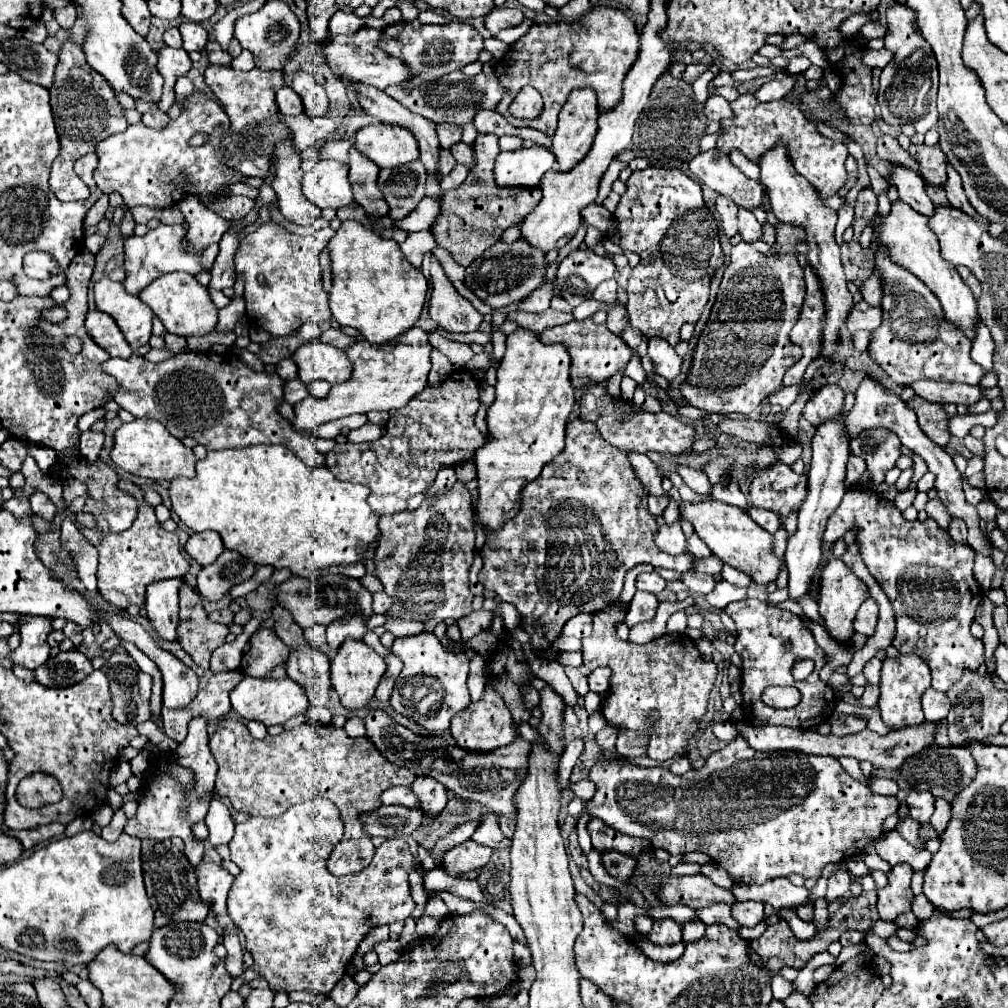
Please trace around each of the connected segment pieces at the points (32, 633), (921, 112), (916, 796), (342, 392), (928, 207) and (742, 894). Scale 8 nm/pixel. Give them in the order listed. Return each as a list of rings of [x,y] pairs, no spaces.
[[[25,615],[19,625],[19,631],[21,631],[21,645],[13,649],[7,657],[13,661],[13,665],[21,665],[35,671],[49,657],[47,635],[51,633],[51,619]]]
[[[893,3],[887,7],[887,35],[885,47],[893,53],[893,61],[881,71],[881,87],[877,101],[881,105],[883,121],[895,127],[913,125],[917,133],[927,133],[937,123],[937,61],[933,49],[919,37],[915,29],[915,13],[905,9],[905,3]]]
[[[898,791],[895,797],[899,803],[907,803],[909,815],[919,823],[929,821],[929,817],[933,815],[933,797],[927,791]]]
[[[419,327],[407,331],[403,337],[399,337],[395,345],[371,345],[369,341],[357,341],[357,345],[346,350],[346,355],[353,364],[353,377],[339,385],[333,385],[329,395],[323,399],[309,395],[293,405],[291,423],[297,427],[297,431],[307,431],[317,437],[317,431],[323,423],[341,419],[351,413],[369,413],[373,409],[401,409],[425,389],[427,373],[431,369],[429,353],[431,345],[427,341],[427,333]]]
[[[895,167],[893,175],[891,175],[891,185],[897,183],[897,189],[899,189],[899,197],[911,205],[917,213],[925,215],[925,217],[931,217],[931,213],[935,213],[935,205],[933,201],[927,197],[925,193],[925,183],[923,179],[917,175],[917,173],[911,173],[909,169],[903,169],[903,167]]]
[[[777,877],[762,885],[734,883],[731,887],[737,901],[757,899],[763,903],[771,903],[775,909],[779,907],[799,907],[809,903],[809,889],[807,887],[795,887],[787,877]]]

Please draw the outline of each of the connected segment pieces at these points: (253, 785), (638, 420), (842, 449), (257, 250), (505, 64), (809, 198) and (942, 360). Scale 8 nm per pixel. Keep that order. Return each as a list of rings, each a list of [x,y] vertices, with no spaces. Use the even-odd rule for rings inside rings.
[[[225,719],[219,723],[209,739],[209,749],[219,765],[217,783],[213,793],[227,797],[237,811],[261,817],[277,817],[297,803],[311,801],[313,797],[331,799],[345,823],[345,835],[329,857],[329,871],[333,875],[349,875],[365,869],[375,853],[371,837],[363,831],[357,813],[381,805],[379,797],[393,785],[411,785],[415,773],[395,767],[379,753],[367,737],[349,737],[343,729],[331,725],[303,723],[291,731],[275,737],[267,735],[257,741],[249,735],[247,727],[239,721]]]
[[[591,385],[585,389],[585,395],[581,397],[581,417],[585,421],[591,421],[597,425],[601,437],[609,441],[613,447],[625,451],[625,453],[687,453],[693,447],[695,441],[695,427],[679,421],[675,415],[669,415],[665,411],[661,413],[647,413],[643,407],[635,411],[633,401],[625,401],[621,395],[611,397],[607,393],[607,387],[603,385]]]
[[[845,411],[835,421],[825,421],[815,429],[811,449],[813,449],[813,461],[811,461],[811,483],[809,493],[799,509],[799,523],[797,531],[789,537],[785,563],[789,569],[789,599],[797,599],[807,593],[807,585],[811,577],[815,575],[815,569],[821,561],[821,537],[827,525],[829,515],[839,507],[839,501],[845,495],[845,469],[847,469],[847,457],[849,457],[849,441],[843,437],[843,417]]]
[[[267,221],[253,233],[245,235],[235,251],[235,273],[245,281],[247,319],[273,337],[293,335],[303,323],[329,321],[327,291],[323,289],[319,253],[335,235],[331,227],[319,229],[313,235],[293,235],[281,225]]]
[[[597,5],[589,13],[565,25],[533,23],[531,29],[509,47],[507,55],[497,65],[495,73],[509,89],[509,95],[503,97],[497,111],[505,119],[511,119],[515,127],[521,123],[521,127],[535,127],[547,135],[553,135],[557,127],[557,113],[567,101],[571,89],[593,87],[601,109],[611,109],[611,105],[617,105],[621,101],[621,81],[631,69],[631,61],[637,59],[637,51],[639,31],[635,23],[621,9],[613,9],[611,5]],[[523,85],[531,85],[543,95],[543,111],[539,117],[529,119],[529,123],[509,113],[509,105]]]
[[[775,145],[775,149],[771,149],[771,153],[763,153],[763,161],[759,161],[759,169],[761,169],[761,185],[765,187],[765,191],[771,199],[775,217],[785,223],[803,225],[807,229],[807,243],[811,247],[807,259],[823,283],[825,307],[827,307],[827,325],[823,331],[821,355],[829,357],[835,351],[835,345],[839,341],[837,329],[847,319],[847,315],[851,311],[851,303],[853,303],[841,263],[840,247],[835,243],[835,237],[833,237],[837,213],[819,201],[815,189],[811,189],[811,183],[805,177],[799,177],[799,173],[795,173],[795,167],[787,161],[787,151],[783,149],[783,145]]]
[[[883,251],[875,255],[875,265],[883,275],[883,323],[871,335],[869,353],[873,361],[883,365],[899,385],[911,385],[919,379],[979,385],[985,371],[969,357],[971,341],[959,327],[943,317],[943,307],[931,289],[909,271],[891,263]]]

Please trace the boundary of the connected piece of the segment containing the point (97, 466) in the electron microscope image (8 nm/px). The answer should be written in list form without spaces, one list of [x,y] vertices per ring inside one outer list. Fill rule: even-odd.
[[[75,455],[75,457],[61,457],[57,459],[57,463],[53,465],[51,473],[57,473],[57,479],[65,481],[65,479],[83,479],[87,485],[89,485],[89,499],[83,507],[83,511],[95,515],[97,519],[97,527],[101,531],[107,531],[107,533],[119,533],[119,531],[125,531],[131,527],[135,515],[137,515],[137,501],[127,495],[127,493],[121,493],[117,489],[117,473],[115,469],[111,469],[109,465],[97,461],[93,465],[89,465],[81,455]]]

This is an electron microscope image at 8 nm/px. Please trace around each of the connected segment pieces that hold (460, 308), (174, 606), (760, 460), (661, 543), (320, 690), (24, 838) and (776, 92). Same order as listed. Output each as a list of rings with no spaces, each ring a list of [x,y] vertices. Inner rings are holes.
[[[431,251],[425,253],[421,271],[431,285],[429,317],[449,333],[477,331],[483,315],[477,313],[471,301],[453,287],[453,281],[447,277],[439,259]]]
[[[163,579],[163,581],[153,581],[147,587],[145,593],[145,609],[147,617],[157,629],[157,633],[167,639],[175,641],[175,625],[179,621],[179,587],[183,585],[183,579]]]
[[[761,447],[759,453],[757,453],[755,467],[767,467],[767,465],[771,465],[771,463],[775,463],[775,461],[777,461],[777,457],[775,457],[773,449],[771,449],[771,447]]]
[[[671,523],[671,525],[661,525],[655,533],[655,543],[661,551],[679,555],[685,551],[685,535],[681,531],[680,523]]]
[[[309,645],[291,653],[287,675],[299,683],[311,705],[327,705],[333,691],[329,681],[329,657]]]
[[[51,823],[51,825],[41,825],[41,827],[35,827],[35,829],[23,829],[23,831],[19,831],[19,833],[15,833],[15,829],[3,829],[3,833],[5,835],[11,835],[11,837],[15,837],[15,839],[19,839],[21,841],[21,845],[23,845],[23,849],[31,849],[31,847],[35,847],[37,843],[43,843],[43,841],[47,841],[47,839],[51,839],[51,837],[57,837],[57,835],[63,835],[63,825],[59,825],[59,823]]]
[[[803,73],[787,75],[787,77],[785,77],[785,79],[781,79],[781,81],[769,81],[767,85],[763,85],[763,87],[755,93],[755,97],[757,97],[759,101],[781,99],[783,95],[787,95],[787,93],[797,85],[797,81],[799,81],[799,79],[803,79]]]

